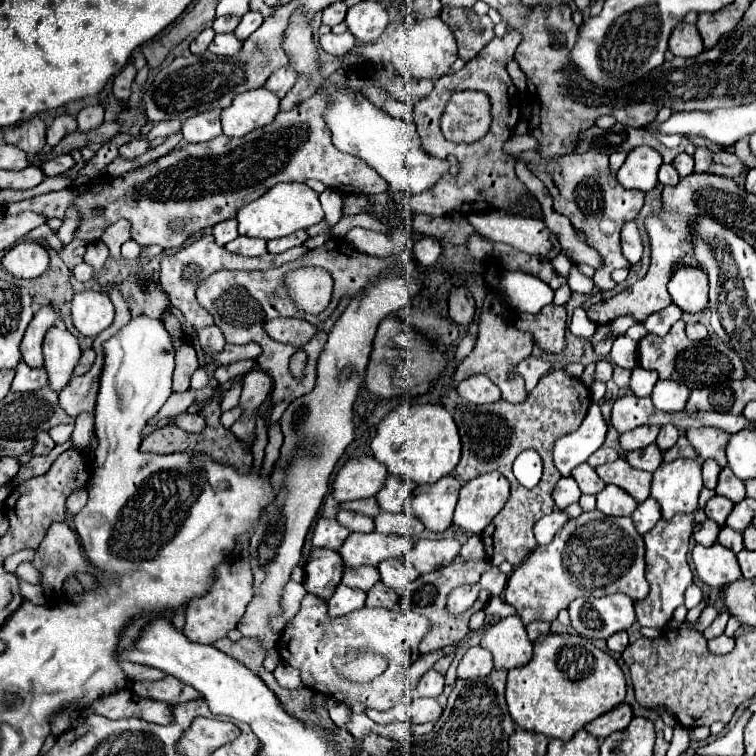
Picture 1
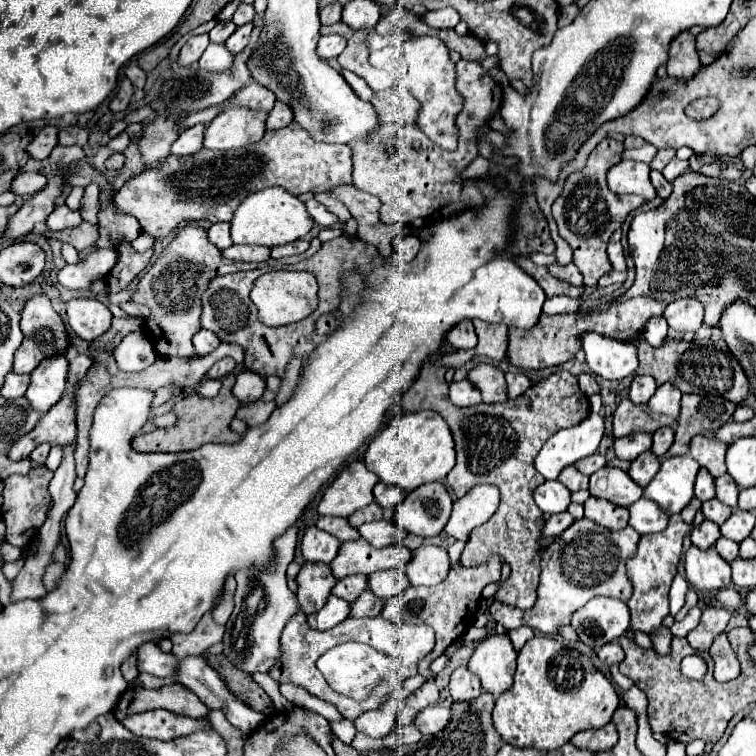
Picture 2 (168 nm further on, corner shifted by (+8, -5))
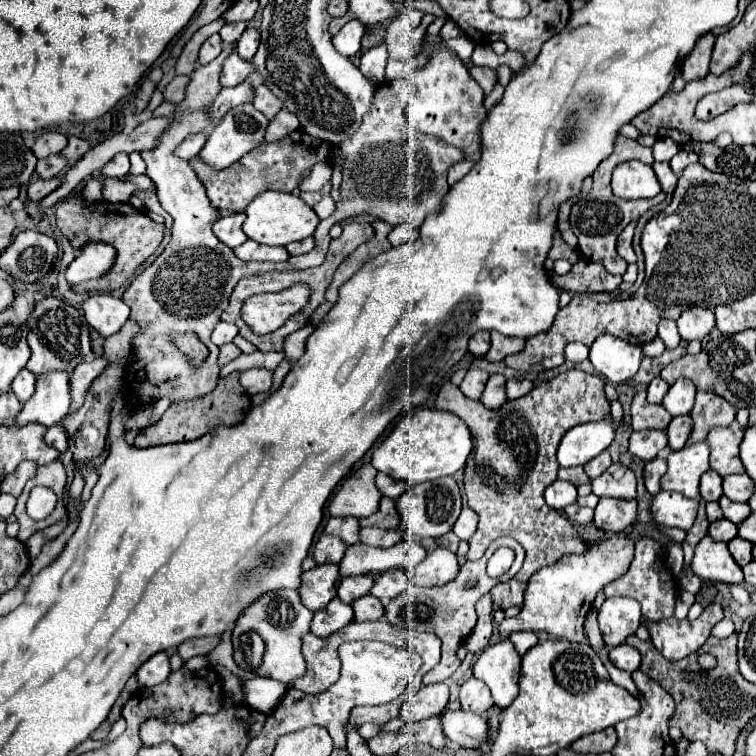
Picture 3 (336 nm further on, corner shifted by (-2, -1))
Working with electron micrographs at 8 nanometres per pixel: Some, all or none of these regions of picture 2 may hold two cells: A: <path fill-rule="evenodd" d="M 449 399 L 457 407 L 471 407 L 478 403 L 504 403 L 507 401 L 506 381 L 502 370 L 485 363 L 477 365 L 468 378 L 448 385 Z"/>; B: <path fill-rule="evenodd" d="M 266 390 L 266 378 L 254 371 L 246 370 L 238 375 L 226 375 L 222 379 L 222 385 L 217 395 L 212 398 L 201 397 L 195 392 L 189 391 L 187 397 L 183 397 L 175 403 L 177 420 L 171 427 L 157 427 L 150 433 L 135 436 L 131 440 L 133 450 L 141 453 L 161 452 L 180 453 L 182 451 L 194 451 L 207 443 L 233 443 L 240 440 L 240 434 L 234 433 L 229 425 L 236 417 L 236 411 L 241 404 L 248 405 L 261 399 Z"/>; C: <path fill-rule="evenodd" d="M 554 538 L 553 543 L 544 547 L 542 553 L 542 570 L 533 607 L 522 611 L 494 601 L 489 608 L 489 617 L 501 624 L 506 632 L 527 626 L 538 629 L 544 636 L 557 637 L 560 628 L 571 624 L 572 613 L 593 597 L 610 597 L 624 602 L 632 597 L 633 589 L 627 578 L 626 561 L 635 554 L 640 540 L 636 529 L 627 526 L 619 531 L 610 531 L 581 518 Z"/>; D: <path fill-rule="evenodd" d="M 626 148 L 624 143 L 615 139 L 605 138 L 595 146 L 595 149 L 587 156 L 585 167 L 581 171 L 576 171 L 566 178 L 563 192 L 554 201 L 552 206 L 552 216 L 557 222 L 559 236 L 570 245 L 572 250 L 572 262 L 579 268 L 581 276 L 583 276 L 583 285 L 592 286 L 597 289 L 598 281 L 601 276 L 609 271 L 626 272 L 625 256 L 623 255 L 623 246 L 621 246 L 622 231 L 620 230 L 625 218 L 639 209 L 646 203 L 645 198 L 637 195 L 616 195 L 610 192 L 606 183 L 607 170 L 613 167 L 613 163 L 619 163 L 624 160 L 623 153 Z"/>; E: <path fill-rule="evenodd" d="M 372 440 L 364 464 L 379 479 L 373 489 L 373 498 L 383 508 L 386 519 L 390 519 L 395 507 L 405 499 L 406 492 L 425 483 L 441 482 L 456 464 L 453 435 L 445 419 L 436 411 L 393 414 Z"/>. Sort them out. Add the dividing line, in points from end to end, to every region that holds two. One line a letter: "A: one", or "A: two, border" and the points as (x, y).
A: two, border (468, 377), (468, 380), (480, 393), (482, 401)
B: two, border (236, 376), (231, 392), (241, 403)
C: one
D: two, border (619, 230), (617, 229), (608, 238), (605, 250), (612, 269)
E: two, border (379, 482), (395, 484), (405, 492)

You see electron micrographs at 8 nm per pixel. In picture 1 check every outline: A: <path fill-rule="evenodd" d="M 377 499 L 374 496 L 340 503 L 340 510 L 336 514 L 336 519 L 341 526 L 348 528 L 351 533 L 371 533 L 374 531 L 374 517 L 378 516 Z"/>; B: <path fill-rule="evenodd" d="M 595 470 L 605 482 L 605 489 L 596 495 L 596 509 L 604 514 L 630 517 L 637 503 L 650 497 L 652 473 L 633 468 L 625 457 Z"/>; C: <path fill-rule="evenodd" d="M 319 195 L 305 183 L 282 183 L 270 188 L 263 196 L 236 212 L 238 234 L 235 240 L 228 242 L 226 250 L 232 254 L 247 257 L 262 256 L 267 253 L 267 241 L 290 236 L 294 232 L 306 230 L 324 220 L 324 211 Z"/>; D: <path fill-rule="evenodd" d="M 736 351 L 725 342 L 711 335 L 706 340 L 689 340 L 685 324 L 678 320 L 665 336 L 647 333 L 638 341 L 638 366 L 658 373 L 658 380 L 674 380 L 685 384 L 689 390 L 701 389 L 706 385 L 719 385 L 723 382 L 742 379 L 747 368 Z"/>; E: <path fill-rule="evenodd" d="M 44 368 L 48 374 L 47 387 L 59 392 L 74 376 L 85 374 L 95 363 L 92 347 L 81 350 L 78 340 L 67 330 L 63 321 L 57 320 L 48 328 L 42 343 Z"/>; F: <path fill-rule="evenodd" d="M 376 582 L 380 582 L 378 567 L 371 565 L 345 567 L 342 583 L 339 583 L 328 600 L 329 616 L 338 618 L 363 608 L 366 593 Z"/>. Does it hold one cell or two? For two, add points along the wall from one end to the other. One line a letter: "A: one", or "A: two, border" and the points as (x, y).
A: two, border (340, 509), (358, 511), (373, 517)
B: two, border (605, 485), (608, 483), (618, 485), (637, 502)
C: two, border (240, 236), (261, 237), (266, 241)
D: one
E: two, border (82, 350), (72, 369), (72, 376)
F: two, border (341, 583), (362, 589), (365, 593)

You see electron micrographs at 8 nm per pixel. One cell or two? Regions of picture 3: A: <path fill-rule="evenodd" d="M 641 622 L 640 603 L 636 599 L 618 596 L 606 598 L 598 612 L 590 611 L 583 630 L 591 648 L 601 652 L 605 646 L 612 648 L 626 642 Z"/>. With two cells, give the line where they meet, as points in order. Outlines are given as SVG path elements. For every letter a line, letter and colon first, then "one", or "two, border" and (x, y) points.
A: two, border (598, 612), (596, 617), (597, 626), (602, 641), (606, 645)

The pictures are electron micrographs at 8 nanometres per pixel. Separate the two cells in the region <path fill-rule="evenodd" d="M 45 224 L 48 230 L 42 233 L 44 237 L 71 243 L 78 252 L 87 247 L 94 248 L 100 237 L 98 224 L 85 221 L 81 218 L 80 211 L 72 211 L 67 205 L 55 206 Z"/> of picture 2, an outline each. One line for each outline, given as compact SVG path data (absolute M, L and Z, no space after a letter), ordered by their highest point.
M59 205L58 207L55 206L49 218L45 220L45 224L48 230L56 233L64 229L78 227L82 221L84 221L84 219L81 218L80 211L72 211L67 205Z
M85 220L78 227L64 229L56 233L51 232L51 230L46 230L42 235L48 239L54 238L60 242L71 243L73 247L78 249L78 252L87 249L87 247L94 248L95 243L100 237L98 224L92 224Z

